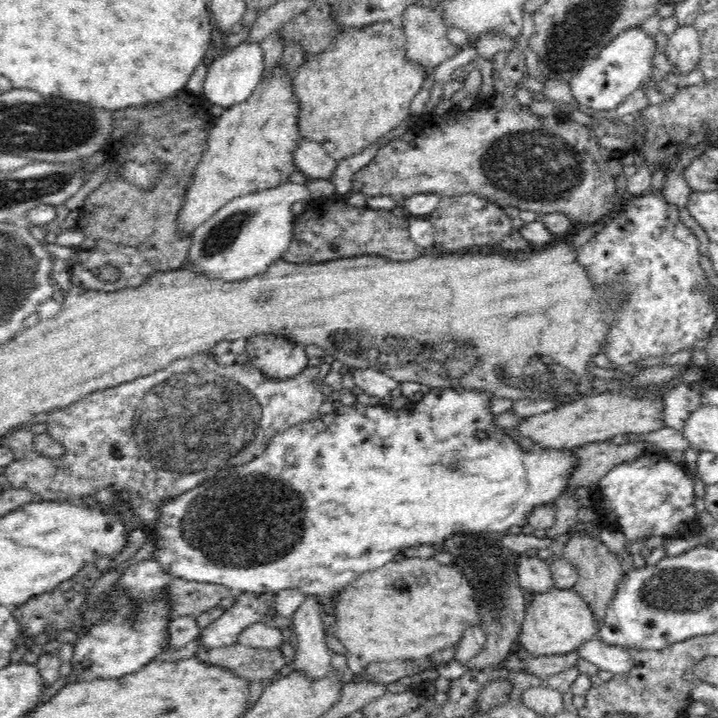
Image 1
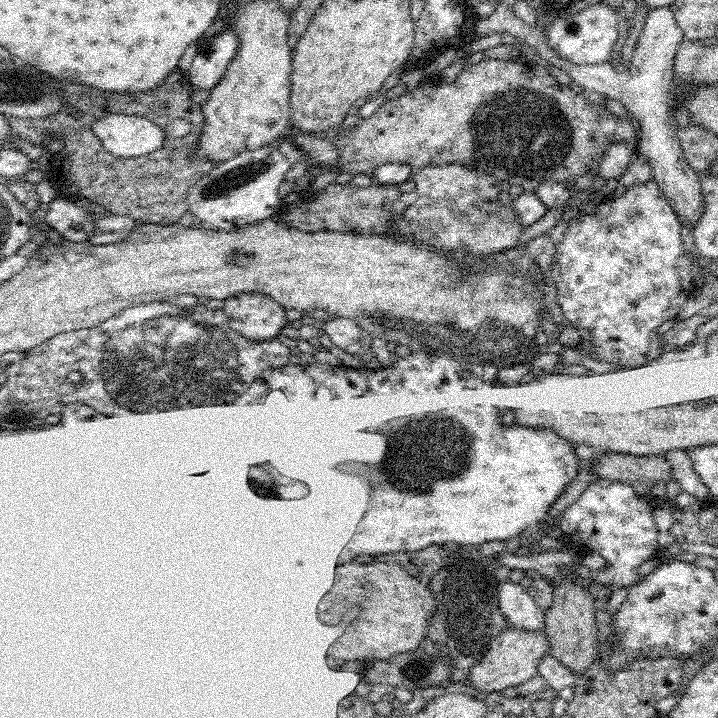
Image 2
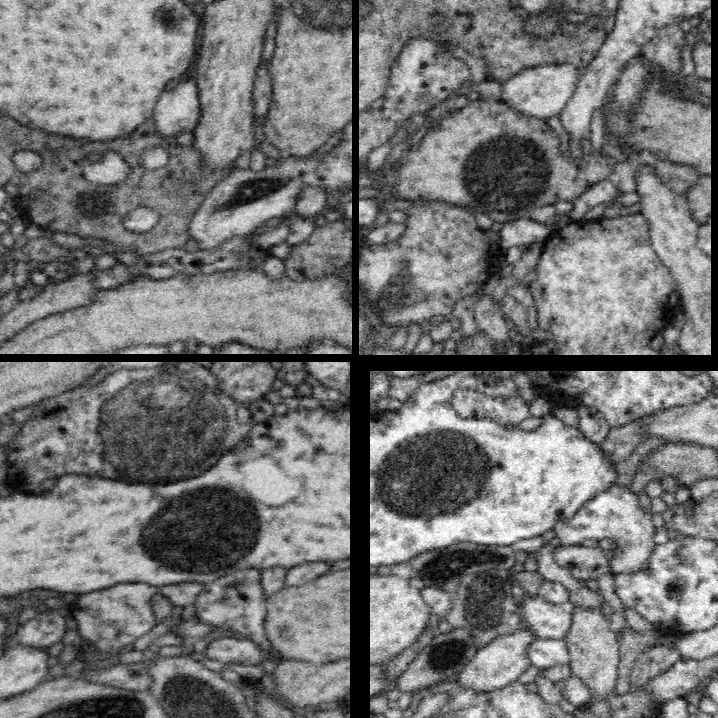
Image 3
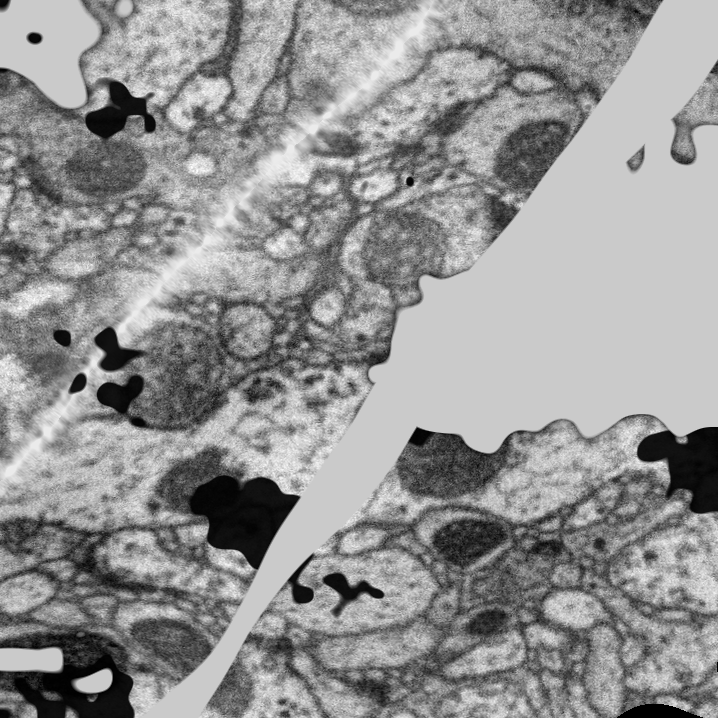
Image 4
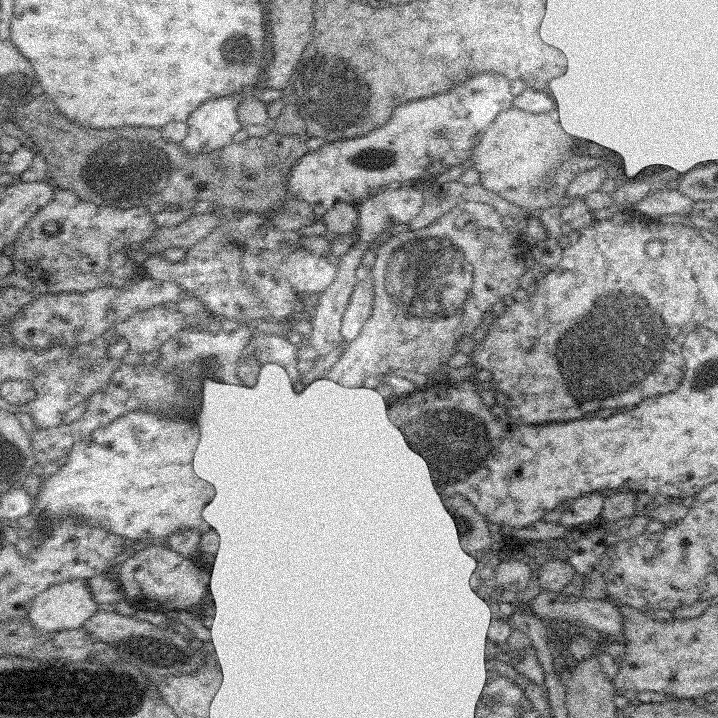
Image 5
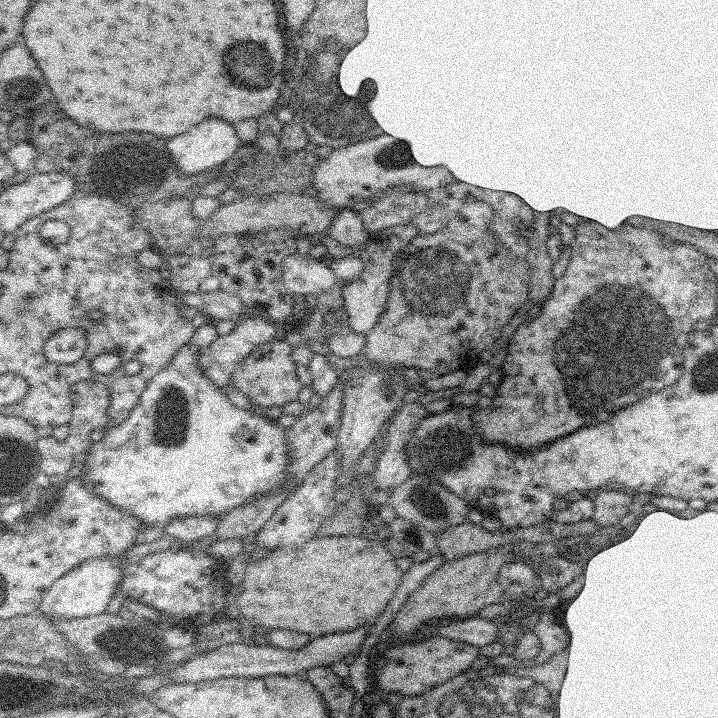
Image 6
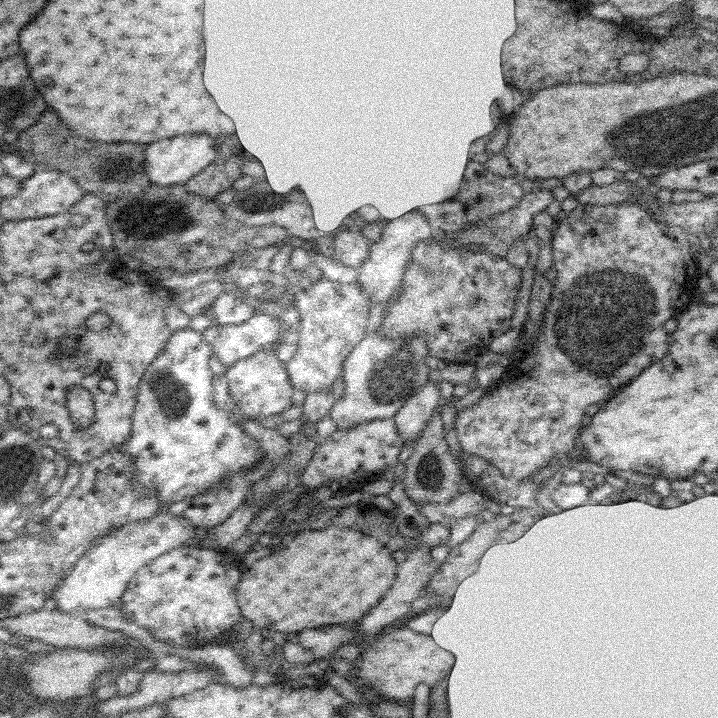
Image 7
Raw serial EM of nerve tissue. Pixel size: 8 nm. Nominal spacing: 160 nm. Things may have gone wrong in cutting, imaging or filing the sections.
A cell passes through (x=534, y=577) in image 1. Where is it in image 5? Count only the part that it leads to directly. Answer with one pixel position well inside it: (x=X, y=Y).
(x=552, y=606)

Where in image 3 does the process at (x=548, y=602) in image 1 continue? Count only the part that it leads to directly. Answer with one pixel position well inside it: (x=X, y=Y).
(x=499, y=664)

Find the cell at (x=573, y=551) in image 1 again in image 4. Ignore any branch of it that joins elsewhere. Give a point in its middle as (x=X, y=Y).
(x=605, y=673)

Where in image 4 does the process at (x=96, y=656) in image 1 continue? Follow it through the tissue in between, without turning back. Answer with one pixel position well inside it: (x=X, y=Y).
(x=129, y=558)

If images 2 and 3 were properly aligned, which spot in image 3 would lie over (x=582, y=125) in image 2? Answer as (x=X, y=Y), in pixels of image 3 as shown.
(x=557, y=158)

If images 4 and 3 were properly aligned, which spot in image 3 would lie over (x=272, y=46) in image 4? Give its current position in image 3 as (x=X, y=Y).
(x=252, y=69)

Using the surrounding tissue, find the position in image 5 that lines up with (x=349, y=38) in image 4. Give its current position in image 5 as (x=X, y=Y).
(x=359, y=37)

